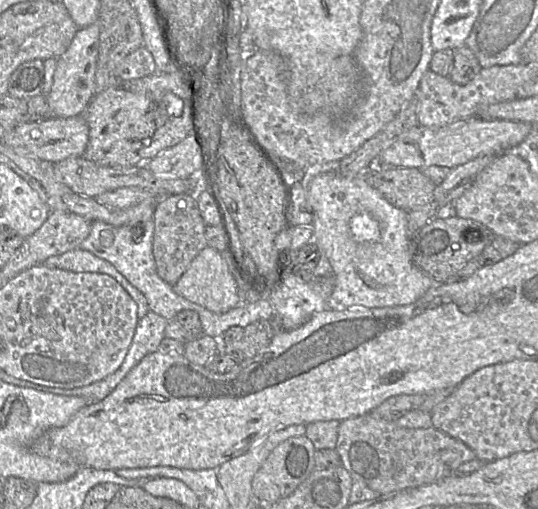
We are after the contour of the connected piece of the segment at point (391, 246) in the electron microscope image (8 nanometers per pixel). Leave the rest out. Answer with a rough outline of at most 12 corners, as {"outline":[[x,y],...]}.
{"outline":[[326,164],[306,195],[332,308],[408,305],[434,283],[408,212]]}

